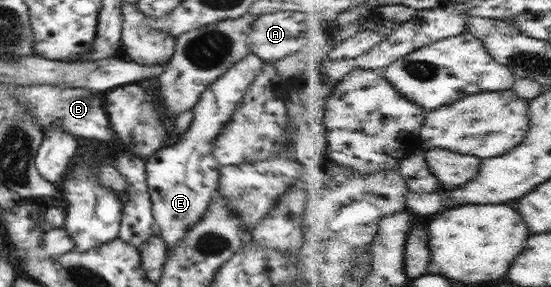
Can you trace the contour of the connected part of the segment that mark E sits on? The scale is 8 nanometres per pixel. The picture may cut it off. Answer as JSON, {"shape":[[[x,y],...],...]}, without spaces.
{"shape":[[[248,53],[211,82],[191,108],[192,123],[180,142],[157,150],[145,159],[147,189],[152,203],[156,228],[167,244],[168,253],[184,238],[190,226],[195,225],[208,210],[212,197],[219,190],[221,164],[213,157],[213,142],[222,128],[233,117],[243,101],[245,90],[260,74],[264,61],[254,53]]]}

